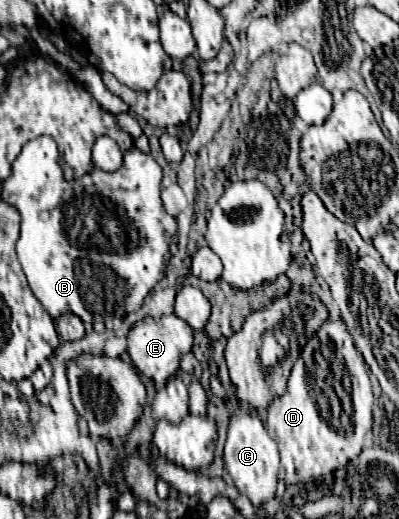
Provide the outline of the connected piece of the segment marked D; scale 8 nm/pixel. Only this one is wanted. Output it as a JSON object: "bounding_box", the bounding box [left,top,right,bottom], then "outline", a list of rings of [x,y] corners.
{"bounding_box":[266,352,373,483],"outline":[[[359,352],[358,360],[344,360],[345,366],[349,369],[353,378],[353,391],[351,399],[353,403],[353,427],[346,431],[340,427],[338,431],[326,423],[326,419],[320,415],[320,409],[316,405],[312,387],[308,383],[306,375],[290,375],[288,389],[282,397],[274,399],[268,407],[268,419],[266,429],[272,433],[272,437],[278,443],[280,451],[280,475],[284,483],[300,483],[306,481],[306,477],[322,477],[328,473],[334,473],[336,469],[346,467],[350,461],[354,461],[362,449],[364,439],[373,428],[373,392],[371,388],[369,370]]]}

